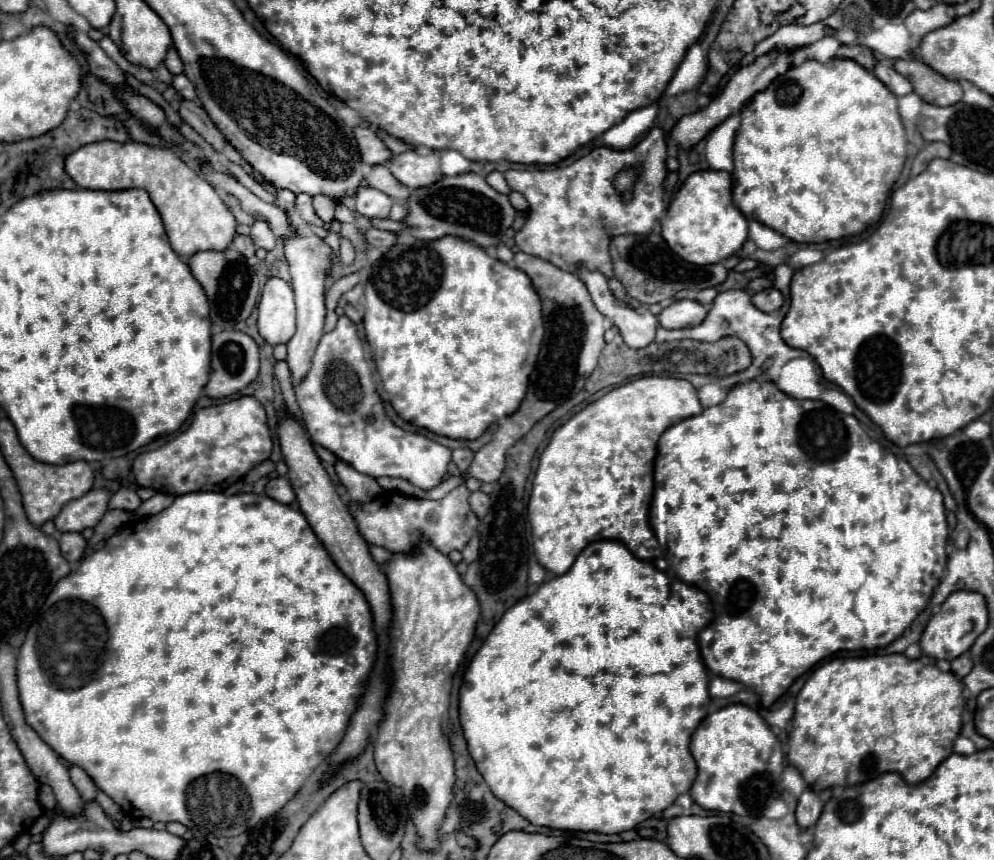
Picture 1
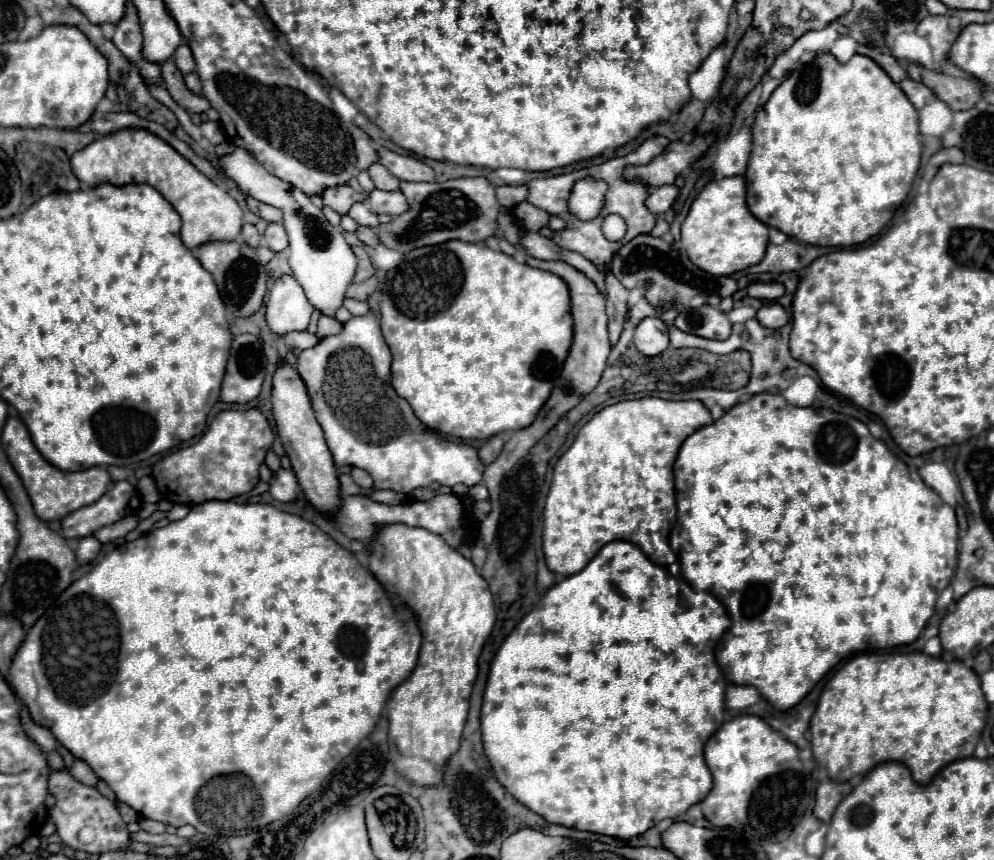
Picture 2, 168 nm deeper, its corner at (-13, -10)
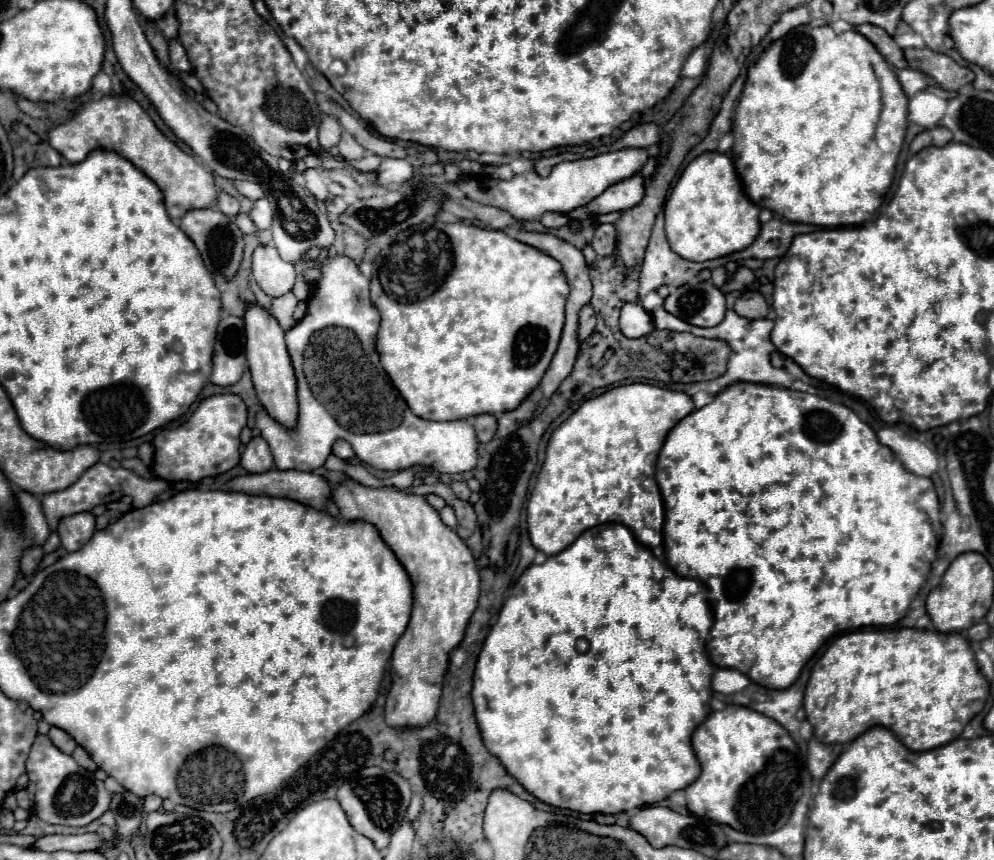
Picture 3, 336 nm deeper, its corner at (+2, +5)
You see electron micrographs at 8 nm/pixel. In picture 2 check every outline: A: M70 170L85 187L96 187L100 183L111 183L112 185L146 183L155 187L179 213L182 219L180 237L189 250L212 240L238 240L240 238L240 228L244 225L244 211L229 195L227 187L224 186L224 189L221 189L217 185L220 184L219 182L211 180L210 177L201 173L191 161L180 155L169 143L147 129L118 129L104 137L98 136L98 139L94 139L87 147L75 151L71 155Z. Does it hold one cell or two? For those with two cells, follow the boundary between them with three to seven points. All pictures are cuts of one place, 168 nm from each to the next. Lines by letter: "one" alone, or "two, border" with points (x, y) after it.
A: one

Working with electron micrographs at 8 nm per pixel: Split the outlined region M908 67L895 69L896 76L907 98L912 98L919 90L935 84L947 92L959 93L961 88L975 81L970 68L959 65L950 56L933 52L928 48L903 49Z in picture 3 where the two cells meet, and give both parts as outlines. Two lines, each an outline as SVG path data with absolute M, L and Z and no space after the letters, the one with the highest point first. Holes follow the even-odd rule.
M928 48L903 49L909 68L920 70L933 78L933 83L947 92L959 93L961 88L975 81L970 68L959 65L950 56L933 52Z
M901 68L895 69L896 76L900 85L902 85L902 90L906 94L907 98L912 98L916 95L919 90L928 89L929 86L933 85L933 78L924 74L920 70L915 70L914 68Z

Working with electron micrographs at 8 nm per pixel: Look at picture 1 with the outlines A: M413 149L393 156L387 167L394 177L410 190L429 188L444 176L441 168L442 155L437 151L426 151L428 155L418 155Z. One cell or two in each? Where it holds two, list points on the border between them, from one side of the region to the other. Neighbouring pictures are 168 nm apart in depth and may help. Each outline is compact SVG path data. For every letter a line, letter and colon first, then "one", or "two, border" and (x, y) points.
A: one

